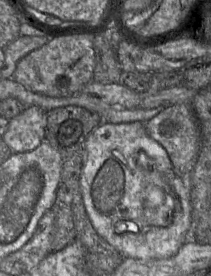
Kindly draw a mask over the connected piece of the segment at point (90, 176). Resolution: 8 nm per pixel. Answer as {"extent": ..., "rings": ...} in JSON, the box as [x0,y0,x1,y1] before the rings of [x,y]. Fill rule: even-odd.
{"extent":[80,122,192,260],"rings":[[[102,122],[86,138],[85,149],[86,162],[80,174],[80,187],[86,212],[96,232],[124,258],[151,260],[169,258],[175,255],[181,246],[187,242],[187,233],[192,221],[192,205],[189,197],[189,177],[181,176],[175,169],[166,150],[147,134],[144,123]]]}

